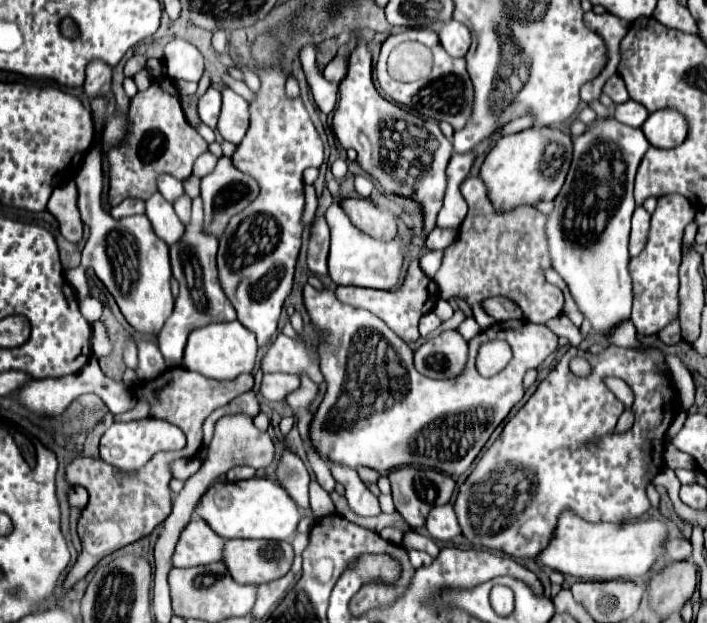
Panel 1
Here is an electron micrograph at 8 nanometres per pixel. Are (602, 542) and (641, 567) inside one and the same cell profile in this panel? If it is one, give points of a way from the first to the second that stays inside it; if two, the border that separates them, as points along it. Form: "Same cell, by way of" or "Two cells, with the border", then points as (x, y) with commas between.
Same cell, by way of (622, 557)

